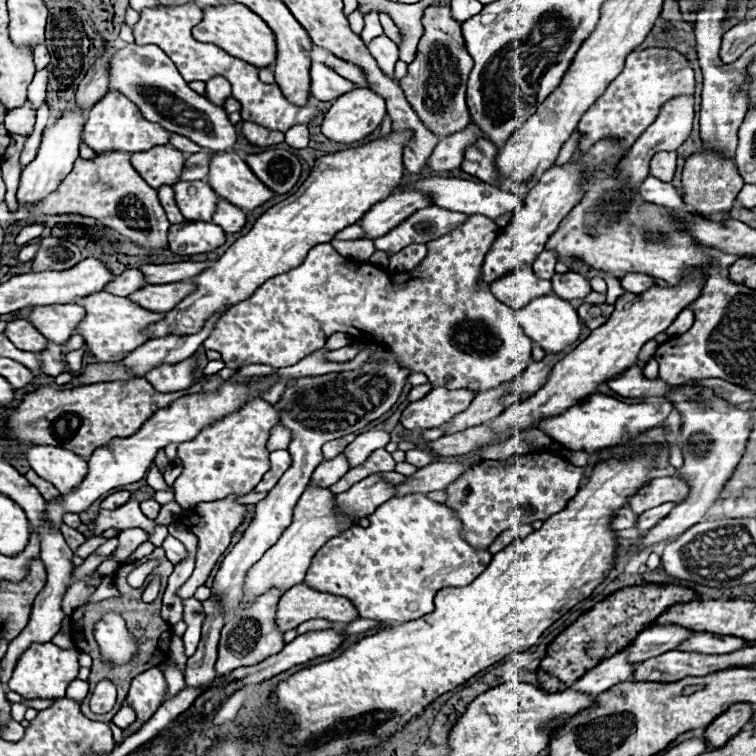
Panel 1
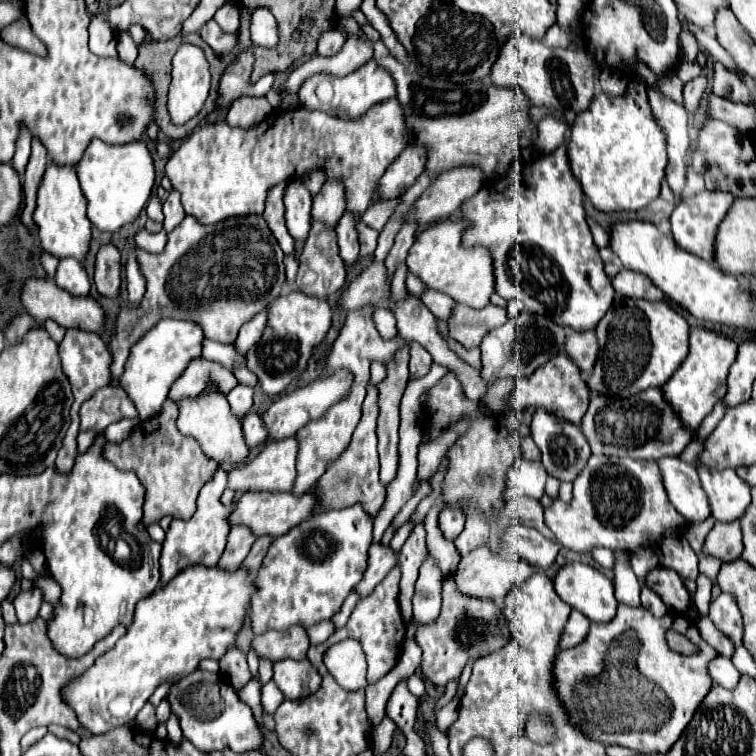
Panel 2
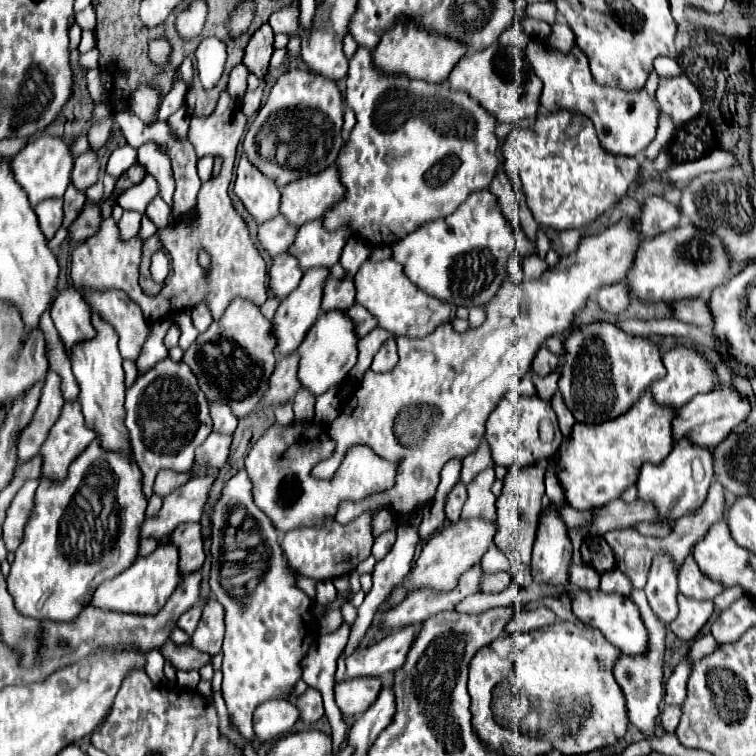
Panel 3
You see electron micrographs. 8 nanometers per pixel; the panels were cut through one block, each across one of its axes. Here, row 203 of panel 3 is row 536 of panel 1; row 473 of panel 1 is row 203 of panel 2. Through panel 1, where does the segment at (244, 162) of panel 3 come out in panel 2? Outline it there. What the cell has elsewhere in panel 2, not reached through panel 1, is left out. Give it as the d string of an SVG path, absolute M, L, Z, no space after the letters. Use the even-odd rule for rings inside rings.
M294 180L286 188L286 226L296 240L306 240L312 228L312 194L302 186L300 180Z

